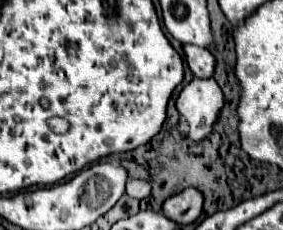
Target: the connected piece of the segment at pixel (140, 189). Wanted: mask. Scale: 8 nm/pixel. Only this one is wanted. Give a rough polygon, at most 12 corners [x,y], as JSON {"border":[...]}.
{"border":[[130,180],[126,194],[132,198],[146,198],[150,194],[148,180]]}

